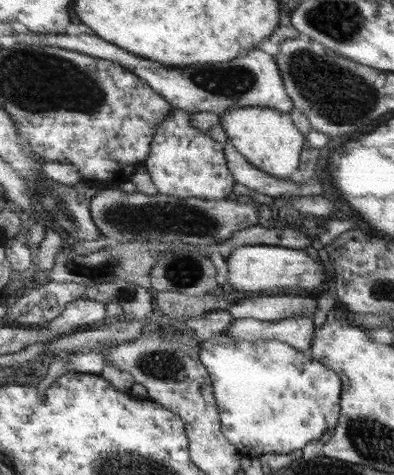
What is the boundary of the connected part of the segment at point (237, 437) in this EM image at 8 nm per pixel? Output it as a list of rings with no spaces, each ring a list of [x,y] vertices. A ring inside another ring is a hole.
[[[222,334],[201,343],[200,358],[213,379],[214,397],[216,397],[218,409],[221,412],[222,429],[226,437],[244,456],[260,457],[265,453],[288,455],[292,451],[296,451],[296,449],[304,449],[310,441],[320,440],[320,437],[326,431],[332,431],[341,418],[341,395],[346,391],[341,376],[333,368],[326,367],[326,364],[322,363],[321,360],[314,359],[312,355],[298,351],[298,348],[292,347],[288,343],[283,343],[281,340],[260,340],[256,342],[237,341],[232,340],[232,336],[228,334]]]

